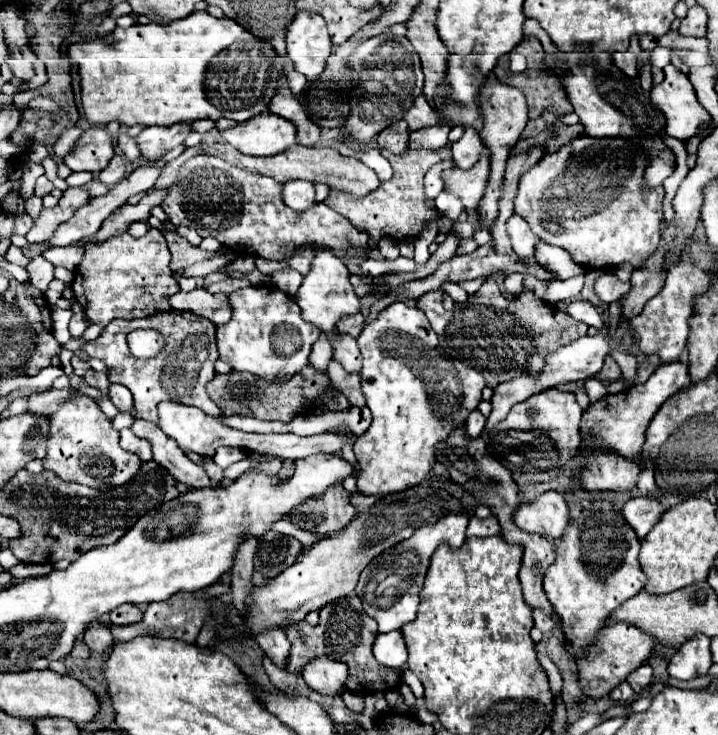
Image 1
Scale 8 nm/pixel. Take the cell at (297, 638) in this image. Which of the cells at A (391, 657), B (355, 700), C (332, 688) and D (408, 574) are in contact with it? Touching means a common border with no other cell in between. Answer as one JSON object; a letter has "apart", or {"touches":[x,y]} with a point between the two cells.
{"A":{"touches":[377,661]},"B":{"touches":[354,692]},"C":{"touches":[331,658]},"D":{"touches":[366,612]}}

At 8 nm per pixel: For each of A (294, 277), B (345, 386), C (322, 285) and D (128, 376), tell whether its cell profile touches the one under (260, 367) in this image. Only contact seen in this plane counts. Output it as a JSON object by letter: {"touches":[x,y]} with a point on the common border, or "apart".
{"A":{"touches":[282,291]},"B":"apart","C":{"touches":[302,316]},"D":{"touches":[215,342]}}

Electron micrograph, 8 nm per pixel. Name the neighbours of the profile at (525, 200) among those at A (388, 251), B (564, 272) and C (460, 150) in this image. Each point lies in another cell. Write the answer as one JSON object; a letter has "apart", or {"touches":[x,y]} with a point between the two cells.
{"A":"apart","B":{"touches":[567,252]},"C":"apart"}

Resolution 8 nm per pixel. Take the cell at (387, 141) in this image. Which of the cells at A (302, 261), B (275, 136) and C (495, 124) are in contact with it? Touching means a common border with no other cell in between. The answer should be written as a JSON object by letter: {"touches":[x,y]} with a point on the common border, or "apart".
{"A":"apart","B":"apart","C":"apart"}

